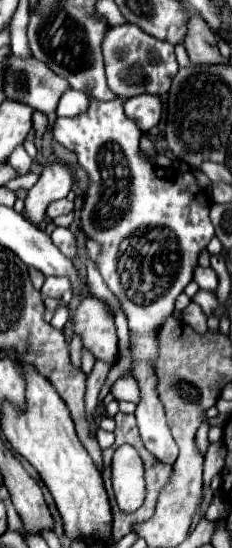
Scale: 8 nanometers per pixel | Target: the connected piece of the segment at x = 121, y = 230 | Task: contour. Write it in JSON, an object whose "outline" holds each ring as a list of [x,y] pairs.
{"outline":[[[114,97],[110,101],[90,99],[90,109],[84,117],[58,117],[52,127],[54,139],[76,153],[78,163],[88,173],[88,189],[80,213],[80,229],[82,233],[100,245],[100,255],[96,259],[96,267],[108,285],[108,289],[120,299],[124,315],[130,327],[130,349],[132,349],[132,375],[140,387],[140,401],[136,405],[136,421],[140,429],[140,437],[144,447],[162,463],[172,465],[176,461],[179,448],[167,428],[164,407],[158,399],[158,377],[154,373],[154,361],[158,357],[158,331],[166,323],[166,319],[174,311],[176,297],[184,291],[184,287],[192,281],[194,269],[198,265],[198,255],[214,237],[214,225],[210,221],[210,197],[196,183],[192,171],[178,171],[174,167],[164,169],[152,165],[144,157],[140,157],[140,135],[134,121],[128,121],[124,115],[124,99]]]}

